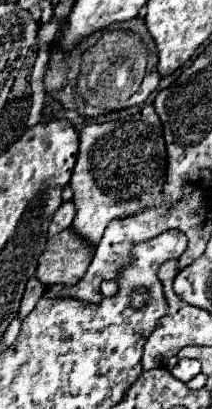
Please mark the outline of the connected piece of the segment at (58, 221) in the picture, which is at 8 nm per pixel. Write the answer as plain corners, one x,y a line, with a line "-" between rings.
70,200
70,202
64,202
64,204
58,208
58,212
54,214
52,222
50,222
50,228
48,228
48,236
54,236
54,234
58,234
58,232
66,230
66,228
72,224
74,216
76,216
76,208
74,208
74,202
72,202
72,200

